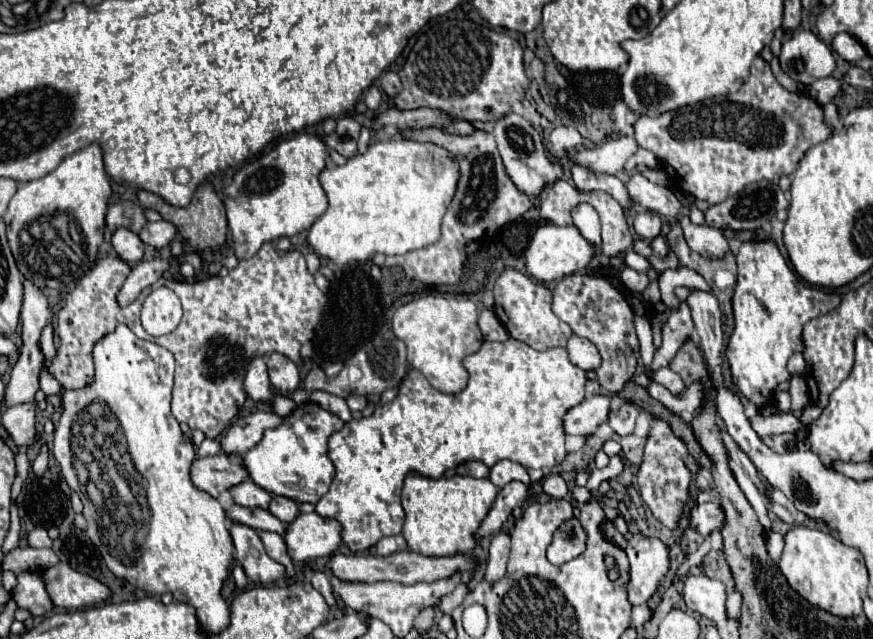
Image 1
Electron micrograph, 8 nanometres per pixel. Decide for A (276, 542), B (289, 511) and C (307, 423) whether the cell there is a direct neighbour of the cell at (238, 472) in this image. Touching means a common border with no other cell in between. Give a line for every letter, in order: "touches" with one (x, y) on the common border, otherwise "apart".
A: apart
B: apart
C: touches (245, 467)

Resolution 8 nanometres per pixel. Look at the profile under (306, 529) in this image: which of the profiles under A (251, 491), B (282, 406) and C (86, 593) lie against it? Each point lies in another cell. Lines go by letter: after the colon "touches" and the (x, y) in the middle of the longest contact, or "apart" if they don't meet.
A: apart
B: apart
C: apart

